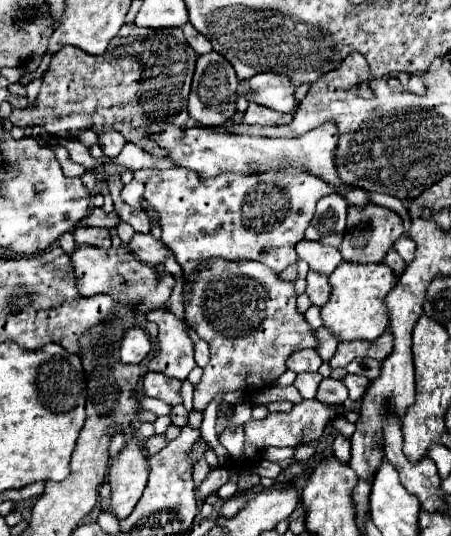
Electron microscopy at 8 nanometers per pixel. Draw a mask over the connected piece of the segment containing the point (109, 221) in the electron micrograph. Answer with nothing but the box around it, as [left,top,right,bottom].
[80,209,120,227]

